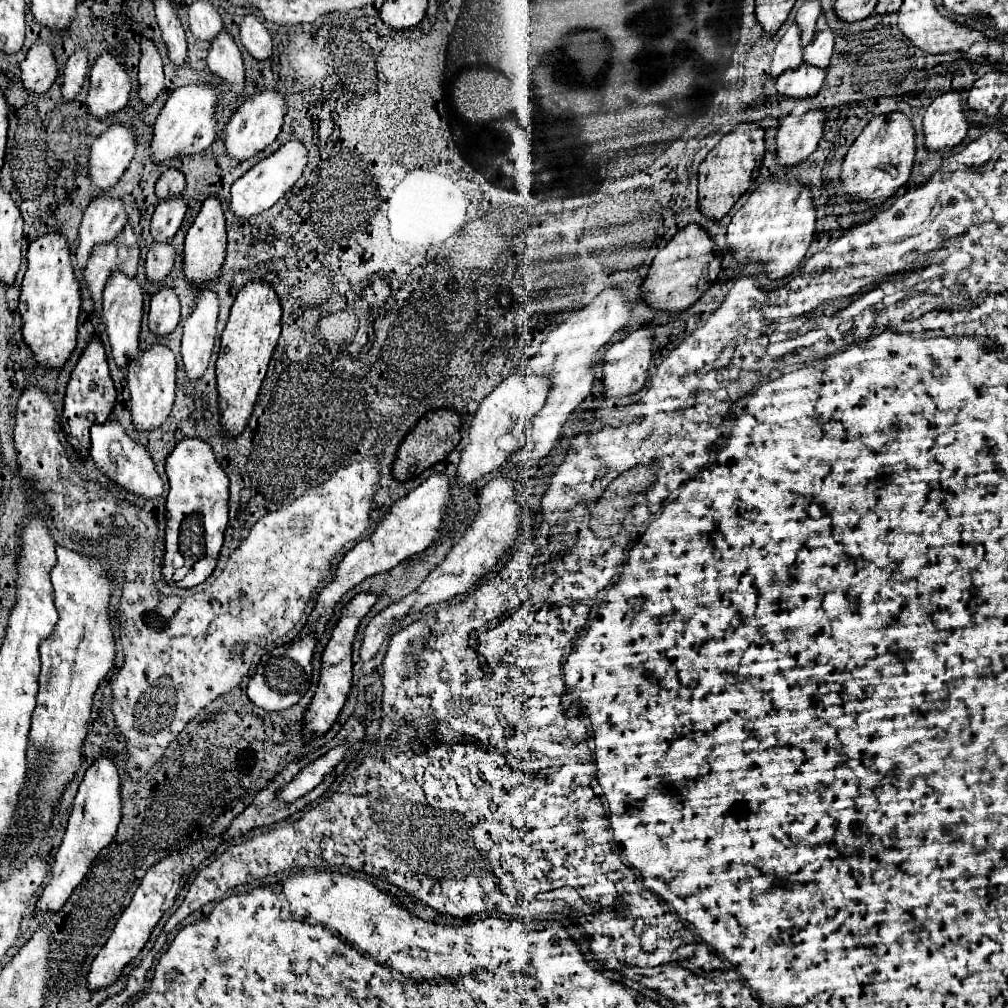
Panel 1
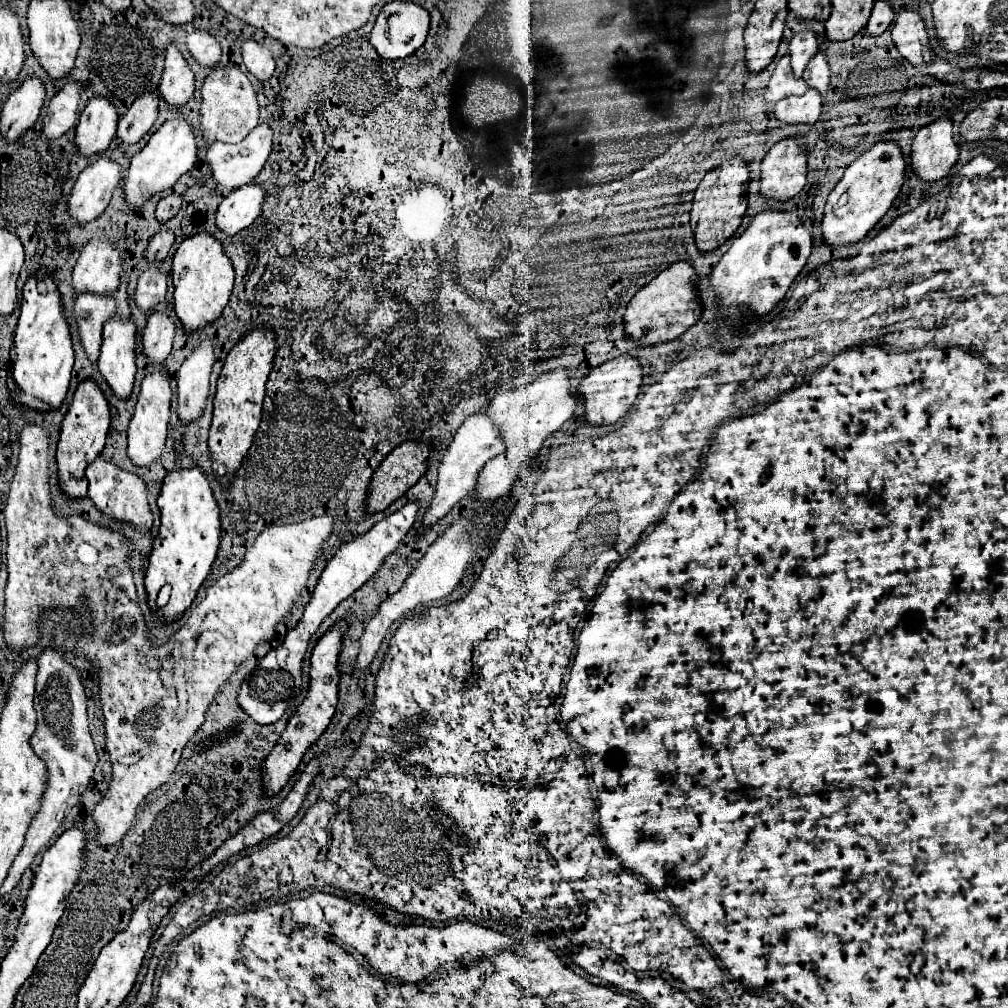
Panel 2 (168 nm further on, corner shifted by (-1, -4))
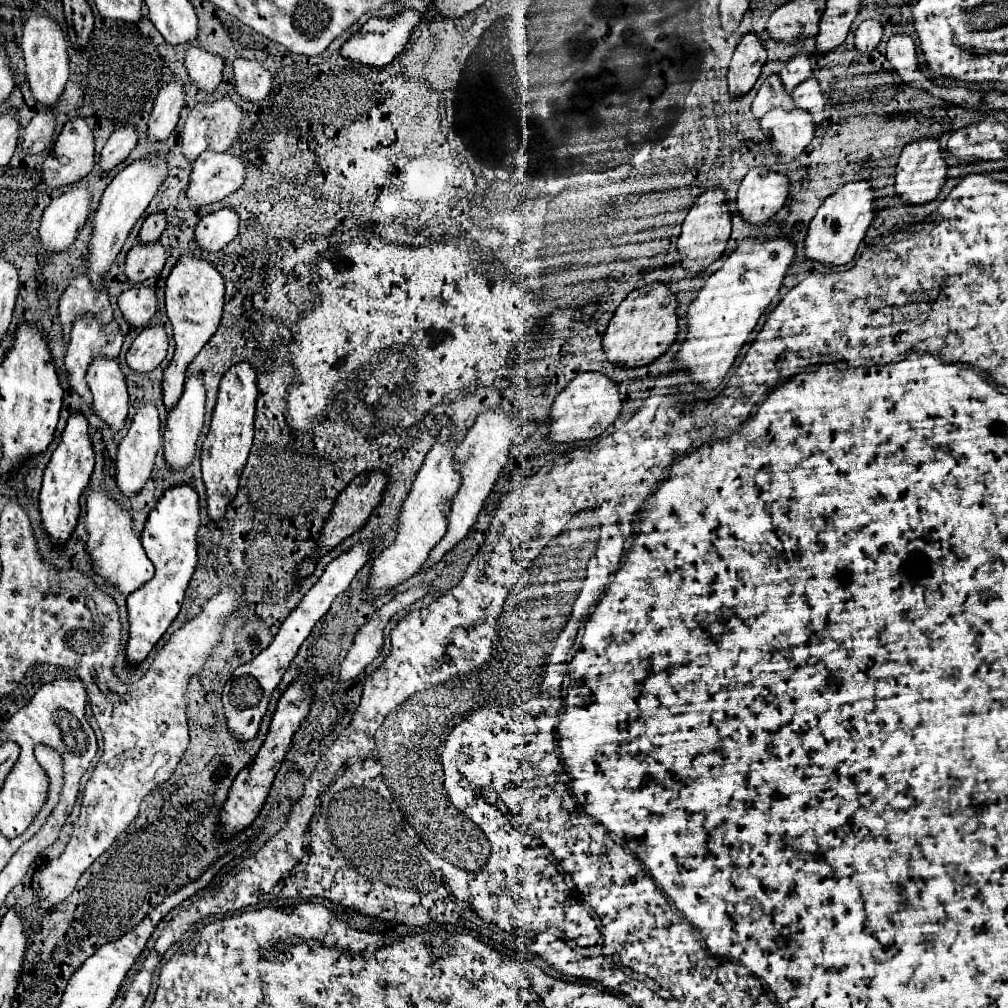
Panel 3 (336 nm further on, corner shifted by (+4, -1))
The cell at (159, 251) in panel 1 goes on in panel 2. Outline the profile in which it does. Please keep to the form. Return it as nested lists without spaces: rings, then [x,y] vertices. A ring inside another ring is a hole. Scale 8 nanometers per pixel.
[[[151,267],[139,277],[133,299],[141,311],[149,313],[151,309],[155,309],[159,303],[165,301],[165,291],[167,291],[167,275],[157,267]]]

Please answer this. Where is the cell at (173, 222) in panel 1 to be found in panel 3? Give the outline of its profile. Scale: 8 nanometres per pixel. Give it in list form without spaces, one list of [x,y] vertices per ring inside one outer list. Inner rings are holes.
[[[138,242],[126,256],[126,276],[132,282],[142,282],[154,274],[160,274],[164,268],[166,250],[160,242],[142,244]]]

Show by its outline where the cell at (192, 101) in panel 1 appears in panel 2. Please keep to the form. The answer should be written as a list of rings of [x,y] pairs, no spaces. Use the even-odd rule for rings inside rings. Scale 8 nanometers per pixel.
[[[183,119],[167,121],[159,131],[155,131],[149,143],[131,159],[131,165],[123,177],[123,197],[129,209],[139,209],[145,201],[161,191],[171,189],[177,179],[187,173],[197,163],[197,143],[191,125]]]

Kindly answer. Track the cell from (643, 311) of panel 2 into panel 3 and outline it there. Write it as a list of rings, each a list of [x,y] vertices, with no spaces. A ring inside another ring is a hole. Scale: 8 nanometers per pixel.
[[[652,282],[630,292],[630,296],[626,296],[626,300],[614,312],[602,338],[608,360],[622,366],[642,366],[662,356],[678,336],[676,306],[678,298],[664,282]]]

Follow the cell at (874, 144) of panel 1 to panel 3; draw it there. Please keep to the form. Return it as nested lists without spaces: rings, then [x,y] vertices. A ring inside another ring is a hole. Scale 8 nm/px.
[[[852,180],[842,184],[834,194],[830,194],[824,200],[814,220],[810,222],[808,236],[804,242],[806,258],[834,266],[848,264],[854,258],[862,238],[866,236],[866,230],[870,228],[874,216],[876,216],[876,196],[874,188],[870,186],[870,180]]]

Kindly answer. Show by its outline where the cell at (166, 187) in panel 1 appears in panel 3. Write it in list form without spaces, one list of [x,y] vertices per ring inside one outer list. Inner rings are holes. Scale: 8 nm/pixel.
[[[156,212],[156,214],[150,214],[144,224],[142,224],[142,230],[140,230],[140,242],[156,242],[160,238],[160,234],[164,232],[166,228],[166,214],[164,212]]]

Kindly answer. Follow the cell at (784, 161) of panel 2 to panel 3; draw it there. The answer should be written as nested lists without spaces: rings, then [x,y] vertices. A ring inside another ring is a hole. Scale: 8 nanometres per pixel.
[[[756,166],[744,176],[738,188],[738,212],[752,224],[764,224],[784,206],[788,190],[790,178],[786,174],[768,172],[766,166]]]

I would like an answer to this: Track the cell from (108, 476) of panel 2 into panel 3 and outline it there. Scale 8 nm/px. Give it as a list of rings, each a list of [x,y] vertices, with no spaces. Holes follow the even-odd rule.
[[[88,486],[86,492],[88,492],[86,532],[92,564],[96,572],[102,574],[110,584],[120,588],[124,594],[132,594],[154,576],[154,566],[142,548],[140,536],[134,530],[132,516],[104,488]]]

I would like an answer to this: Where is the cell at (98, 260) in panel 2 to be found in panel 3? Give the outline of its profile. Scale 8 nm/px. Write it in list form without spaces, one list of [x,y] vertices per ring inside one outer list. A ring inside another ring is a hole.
[[[80,274],[70,280],[70,288],[64,290],[60,298],[60,324],[64,328],[64,340],[70,340],[70,324],[78,314],[94,314],[102,324],[112,320],[112,302],[108,296],[106,284],[102,288],[94,288],[92,280],[86,274]]]

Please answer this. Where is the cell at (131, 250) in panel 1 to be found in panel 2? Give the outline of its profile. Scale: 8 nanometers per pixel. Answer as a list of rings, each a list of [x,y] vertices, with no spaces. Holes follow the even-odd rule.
[[[121,275],[121,285],[113,297],[99,297],[99,295],[79,295],[75,301],[75,323],[77,333],[81,337],[81,345],[87,353],[91,363],[99,357],[101,347],[101,333],[103,323],[111,317],[129,319],[129,299],[127,299],[127,281]]]

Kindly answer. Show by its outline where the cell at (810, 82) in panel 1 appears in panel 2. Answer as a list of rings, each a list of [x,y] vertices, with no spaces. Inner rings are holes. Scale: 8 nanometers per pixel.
[[[807,89],[807,93],[801,97],[785,97],[779,103],[775,103],[773,113],[785,125],[805,123],[811,127],[819,121],[821,105],[821,95],[815,89]]]

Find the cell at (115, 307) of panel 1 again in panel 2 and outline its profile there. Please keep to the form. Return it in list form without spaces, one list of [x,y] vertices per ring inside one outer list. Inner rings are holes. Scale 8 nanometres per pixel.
[[[109,319],[103,327],[97,369],[119,399],[129,399],[135,381],[135,323]]]

